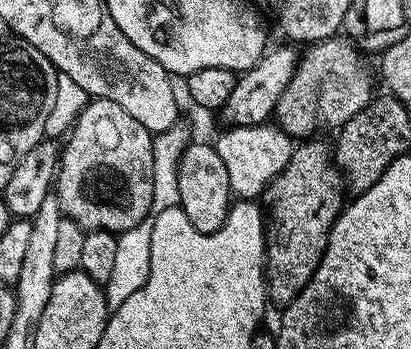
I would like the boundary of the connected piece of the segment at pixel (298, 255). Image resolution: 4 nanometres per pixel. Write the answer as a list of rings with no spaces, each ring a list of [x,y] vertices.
[[[303,140],[295,147],[289,164],[268,184],[265,191],[267,206],[265,210],[265,237],[267,247],[263,257],[263,275],[267,281],[267,297],[276,307],[288,306],[292,300],[309,284],[313,272],[321,264],[321,256],[327,247],[333,224],[345,205],[345,183],[338,166],[333,161],[333,150],[323,140]]]

